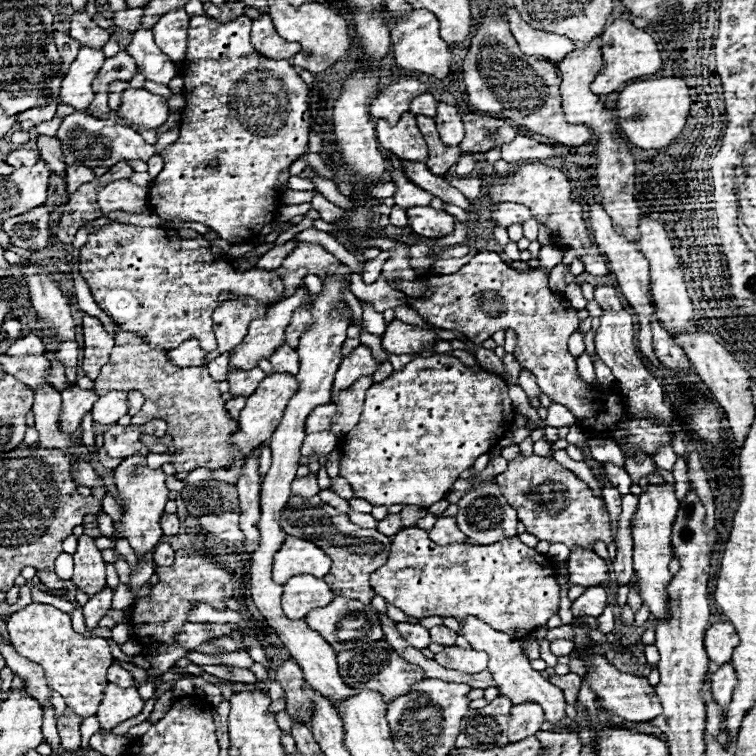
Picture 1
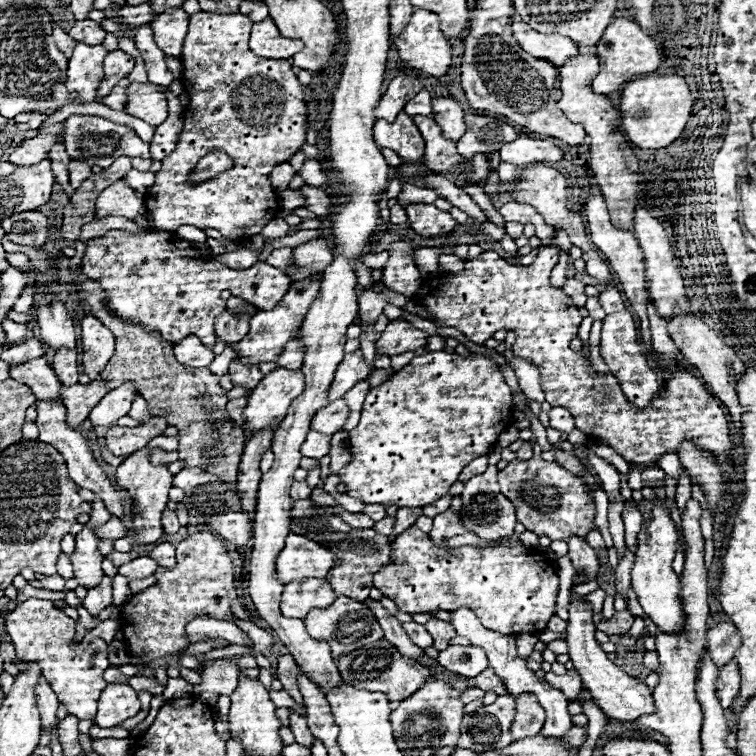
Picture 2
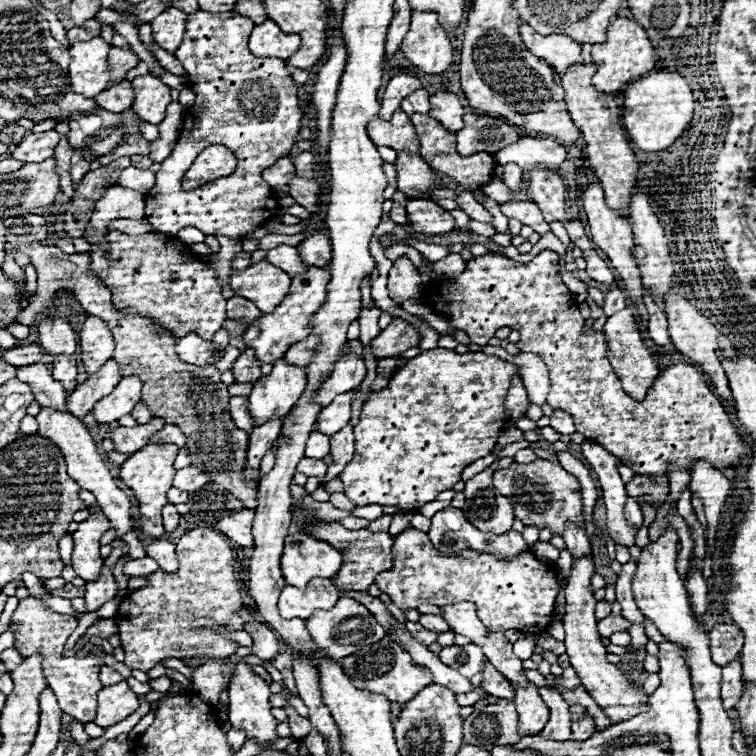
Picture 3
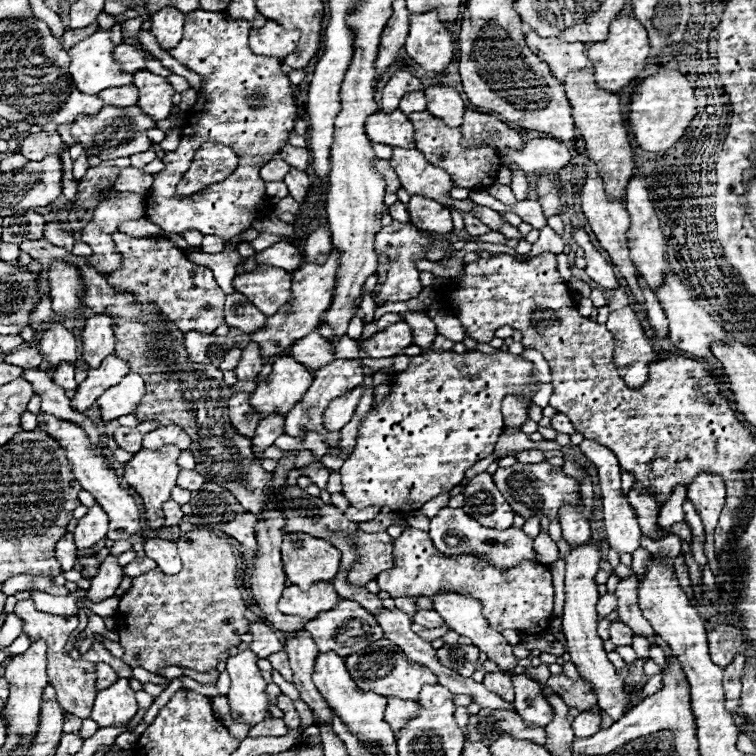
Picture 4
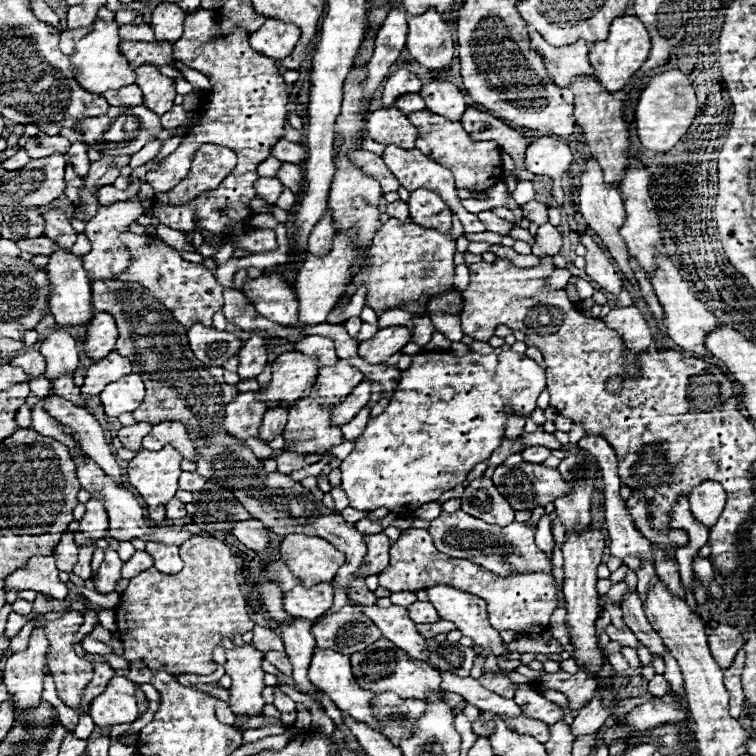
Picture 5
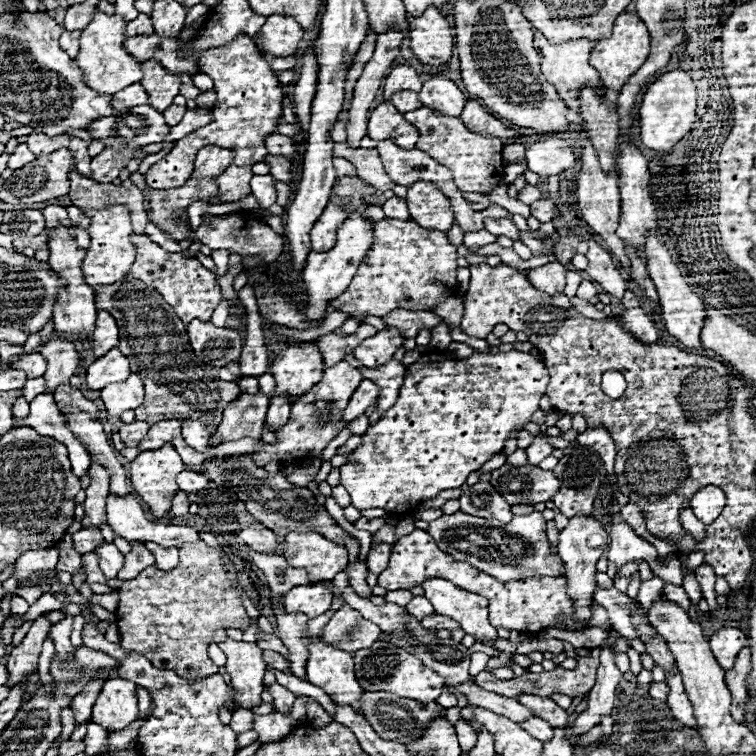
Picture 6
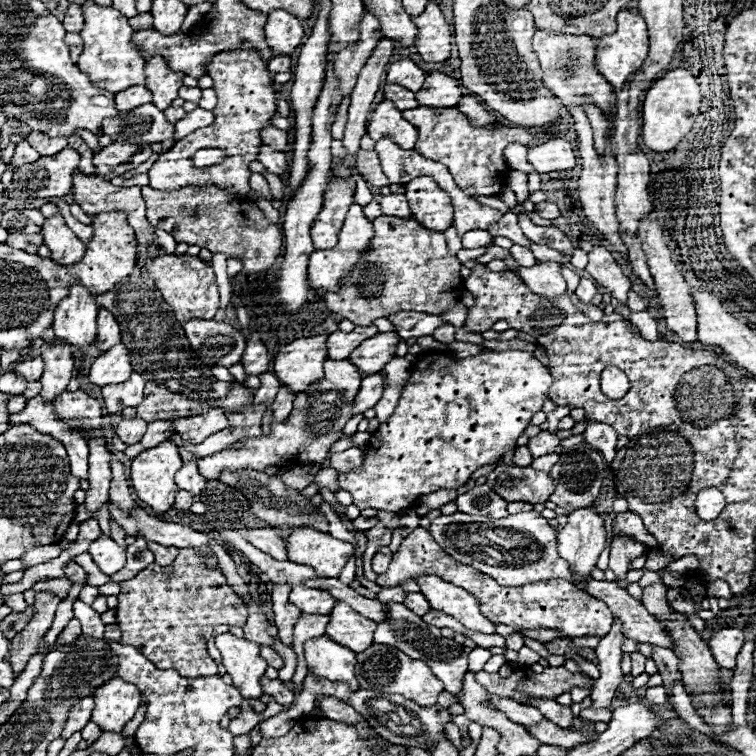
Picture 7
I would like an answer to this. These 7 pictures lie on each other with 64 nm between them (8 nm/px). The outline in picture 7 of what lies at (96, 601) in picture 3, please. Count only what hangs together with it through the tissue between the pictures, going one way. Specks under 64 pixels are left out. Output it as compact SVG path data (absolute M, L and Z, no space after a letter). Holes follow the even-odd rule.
M102 534L100 538L96 538L90 544L88 554L94 558L94 562L100 566L100 570L106 576L112 576L114 572L118 572L122 568L122 564L126 562L126 548L124 546L118 546L106 534Z

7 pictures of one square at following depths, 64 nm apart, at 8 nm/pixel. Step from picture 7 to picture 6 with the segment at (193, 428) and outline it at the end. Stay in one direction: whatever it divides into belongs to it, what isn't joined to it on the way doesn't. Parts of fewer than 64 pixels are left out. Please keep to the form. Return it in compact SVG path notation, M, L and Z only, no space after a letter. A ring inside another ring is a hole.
M184 420L182 422L182 438L186 440L188 446L192 446L198 452L206 450L206 442L212 434L214 424L210 422L200 422L200 420Z

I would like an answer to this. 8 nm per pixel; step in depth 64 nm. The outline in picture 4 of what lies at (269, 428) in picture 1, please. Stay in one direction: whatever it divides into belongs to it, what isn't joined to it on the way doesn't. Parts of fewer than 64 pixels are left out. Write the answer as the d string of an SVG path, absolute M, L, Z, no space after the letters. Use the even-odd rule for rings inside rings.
M278 356L272 364L272 372L268 376L268 380L258 382L258 388L252 392L250 396L250 404L262 414L286 414L290 412L290 408L294 408L294 404L298 400L302 400L302 396L306 394L306 390L310 388L314 380L314 374L308 370L308 366L298 364L292 356Z

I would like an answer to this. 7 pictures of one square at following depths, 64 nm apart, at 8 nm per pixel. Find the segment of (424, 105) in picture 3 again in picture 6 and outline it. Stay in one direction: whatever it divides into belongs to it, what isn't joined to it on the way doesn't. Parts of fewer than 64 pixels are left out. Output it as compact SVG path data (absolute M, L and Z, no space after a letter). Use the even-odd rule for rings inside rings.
M394 92L390 96L390 102L404 114L404 112L410 112L410 110L416 110L416 108L422 108L422 102L418 100L418 94L416 92Z

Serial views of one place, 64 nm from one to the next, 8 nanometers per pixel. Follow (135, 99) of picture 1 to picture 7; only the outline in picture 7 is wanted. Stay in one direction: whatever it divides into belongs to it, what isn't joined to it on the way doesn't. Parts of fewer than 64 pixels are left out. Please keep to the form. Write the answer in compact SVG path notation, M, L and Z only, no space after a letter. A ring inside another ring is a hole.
M152 56L146 62L146 88L154 94L154 106L166 110L172 100L178 98L178 88L182 86L184 72L174 72L162 56Z

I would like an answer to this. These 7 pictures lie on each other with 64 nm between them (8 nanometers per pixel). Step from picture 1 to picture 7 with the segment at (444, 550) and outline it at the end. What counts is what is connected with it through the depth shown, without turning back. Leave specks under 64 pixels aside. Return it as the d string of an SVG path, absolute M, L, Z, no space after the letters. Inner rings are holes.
M420 526L414 528L414 532L402 540L400 550L394 554L388 570L376 578L376 584L382 588L392 588L406 578L416 580L416 576L424 576L424 574L442 576L442 580L450 580L452 584L466 588L466 592L470 592L480 602L482 614L494 624L506 624L518 630L550 628L570 638L590 636L590 634L602 638L606 636L606 632L610 632L612 626L612 612L606 608L606 604L602 604L602 600L594 600L594 596L590 596L584 590L578 590L574 584L566 580L544 580L544 582L526 584L518 588L504 588L494 578L474 570L472 566L454 560L450 554L438 548L430 532Z

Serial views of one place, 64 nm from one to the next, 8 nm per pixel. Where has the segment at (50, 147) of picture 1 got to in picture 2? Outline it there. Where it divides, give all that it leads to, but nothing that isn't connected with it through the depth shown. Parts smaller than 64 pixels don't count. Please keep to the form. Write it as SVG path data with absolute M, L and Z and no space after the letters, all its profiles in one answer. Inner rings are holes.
M58 142L52 150L50 150L50 154L48 154L48 158L52 160L52 170L54 170L54 174L58 176L58 172L60 172L60 184L64 184L66 186L66 182L68 182L68 172L62 168L62 166L68 166L70 164L70 156L66 154L66 148L64 148L64 144L62 142Z

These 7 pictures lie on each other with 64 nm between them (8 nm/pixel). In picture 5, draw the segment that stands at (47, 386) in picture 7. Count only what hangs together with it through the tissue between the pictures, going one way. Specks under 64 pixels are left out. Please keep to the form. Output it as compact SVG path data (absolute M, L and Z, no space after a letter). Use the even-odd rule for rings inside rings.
M64 330L50 332L40 344L40 352L46 358L46 378L50 382L54 382L62 374L72 374L78 368L76 340Z

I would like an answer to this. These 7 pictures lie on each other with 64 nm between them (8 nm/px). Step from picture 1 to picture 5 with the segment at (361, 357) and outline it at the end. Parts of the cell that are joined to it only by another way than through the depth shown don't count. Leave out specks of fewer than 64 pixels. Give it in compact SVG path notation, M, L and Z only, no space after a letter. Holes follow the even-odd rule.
M338 360L334 366L320 368L318 380L312 386L312 392L308 398L298 400L290 412L288 412L288 424L282 432L282 438L286 440L286 448L274 450L274 452L304 452L304 454L324 454L334 444L342 442L342 432L338 426L330 424L330 410L338 402L342 402L360 382L364 380L362 372L354 366L350 366L346 360Z

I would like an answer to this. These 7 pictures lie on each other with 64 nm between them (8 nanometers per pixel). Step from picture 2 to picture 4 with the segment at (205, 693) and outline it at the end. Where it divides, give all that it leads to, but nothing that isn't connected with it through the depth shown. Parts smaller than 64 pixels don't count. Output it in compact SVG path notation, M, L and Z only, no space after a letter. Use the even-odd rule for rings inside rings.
M184 670L184 676L194 678L196 682L202 682L202 684L216 684L216 678L218 678L216 670L212 670L212 672L194 672L194 670Z

